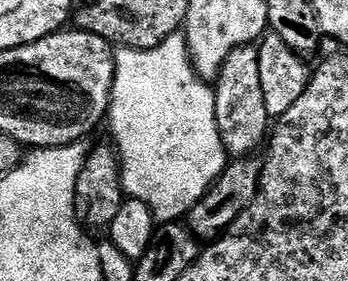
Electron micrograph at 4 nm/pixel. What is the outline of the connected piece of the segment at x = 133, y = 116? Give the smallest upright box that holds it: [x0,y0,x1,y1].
[106,33,226,223]

